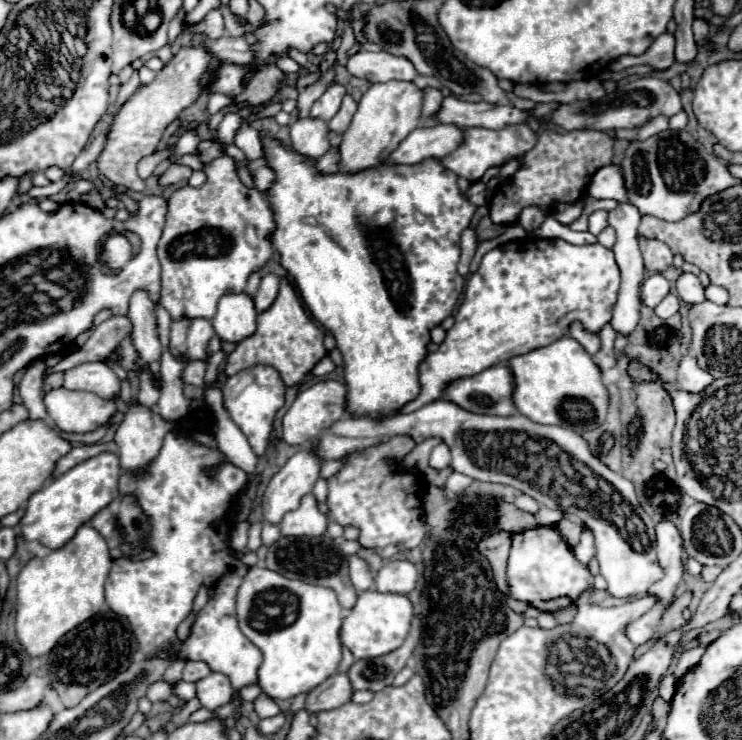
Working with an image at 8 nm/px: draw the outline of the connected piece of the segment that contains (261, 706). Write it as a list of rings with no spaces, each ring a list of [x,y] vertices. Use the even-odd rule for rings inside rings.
[[[260,692],[260,696],[254,700],[254,710],[260,718],[272,718],[280,714],[280,708],[276,706],[276,702],[264,692]]]

